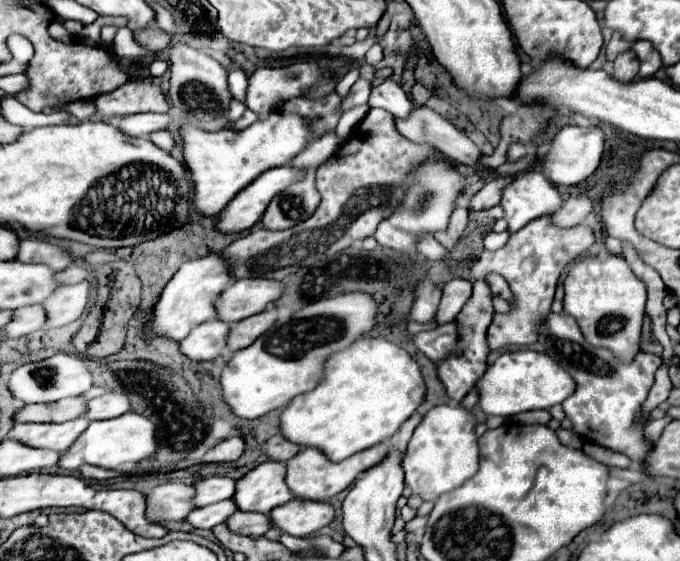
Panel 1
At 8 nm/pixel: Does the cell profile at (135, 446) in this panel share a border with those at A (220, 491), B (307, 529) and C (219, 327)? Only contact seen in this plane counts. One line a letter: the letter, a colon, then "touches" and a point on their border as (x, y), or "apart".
A: apart
B: apart
C: apart

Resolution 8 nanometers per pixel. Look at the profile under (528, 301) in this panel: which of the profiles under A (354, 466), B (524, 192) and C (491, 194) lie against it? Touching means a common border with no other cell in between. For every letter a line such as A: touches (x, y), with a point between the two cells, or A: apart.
A: apart
B: touches (528, 222)
C: apart

